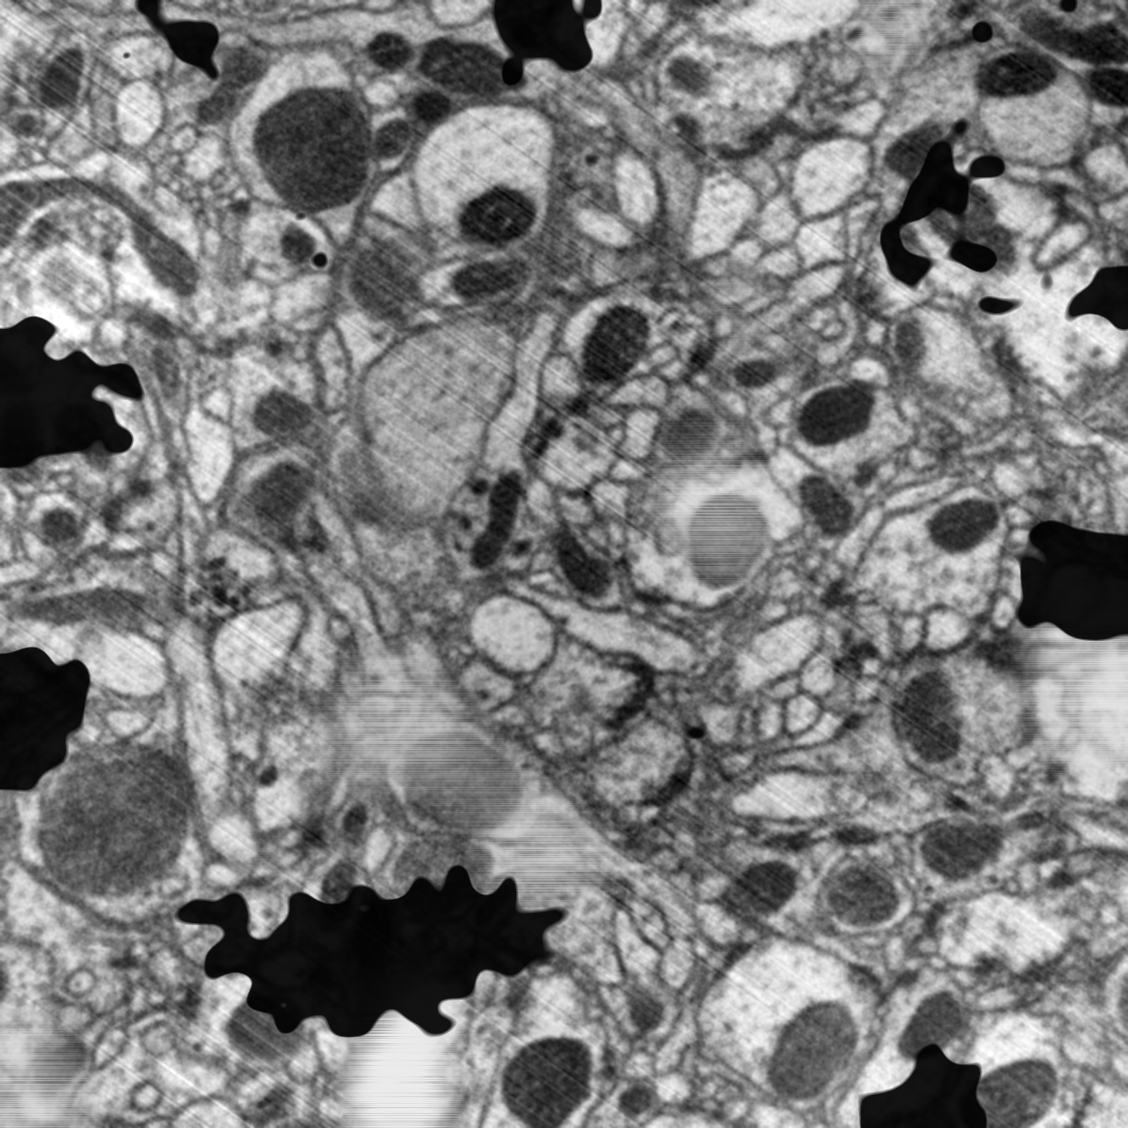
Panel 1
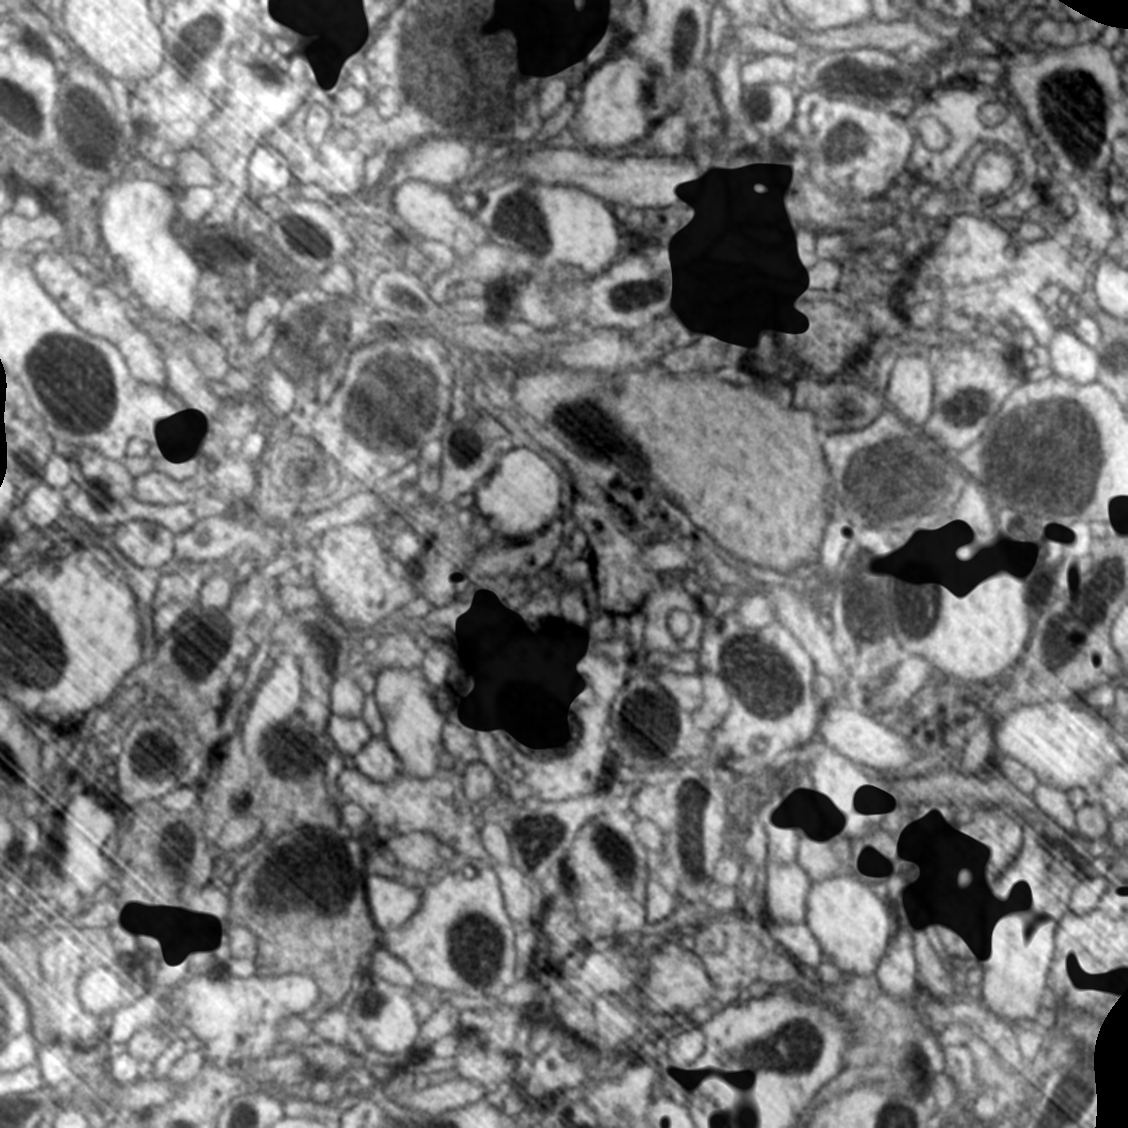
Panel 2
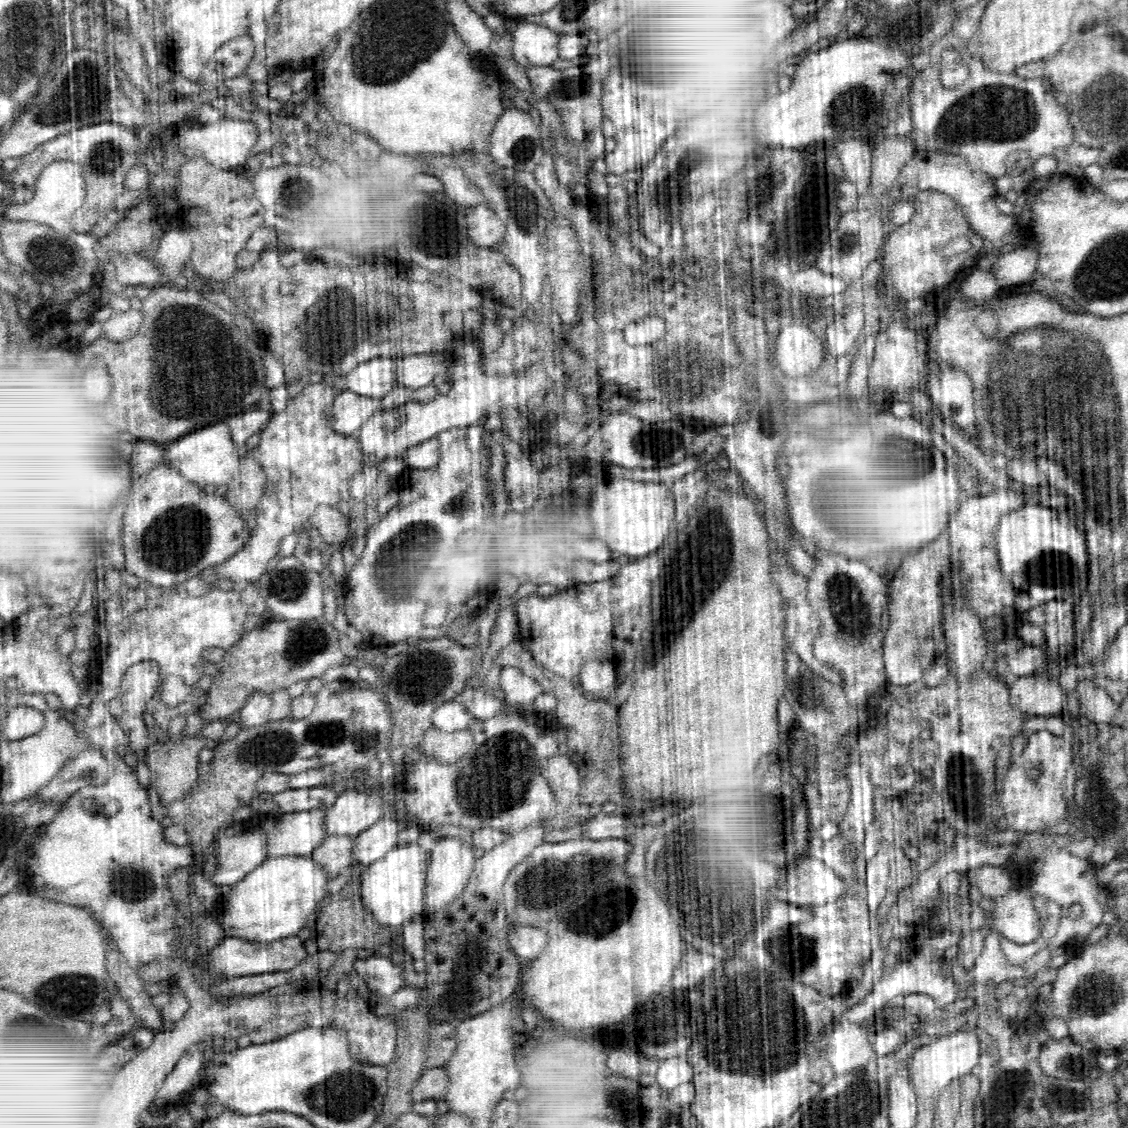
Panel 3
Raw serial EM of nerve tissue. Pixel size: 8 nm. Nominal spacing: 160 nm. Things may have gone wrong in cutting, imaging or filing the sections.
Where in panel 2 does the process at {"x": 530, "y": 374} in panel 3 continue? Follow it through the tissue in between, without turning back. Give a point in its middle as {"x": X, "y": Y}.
{"x": 415, "y": 711}

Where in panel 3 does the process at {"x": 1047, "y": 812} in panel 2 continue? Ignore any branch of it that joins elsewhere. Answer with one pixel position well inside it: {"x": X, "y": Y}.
{"x": 432, "y": 1086}

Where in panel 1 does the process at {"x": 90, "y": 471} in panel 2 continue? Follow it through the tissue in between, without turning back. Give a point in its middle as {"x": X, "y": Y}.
{"x": 642, "y": 1006}

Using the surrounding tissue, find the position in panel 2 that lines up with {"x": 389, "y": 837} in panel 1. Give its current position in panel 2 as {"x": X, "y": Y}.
{"x": 358, "y": 313}

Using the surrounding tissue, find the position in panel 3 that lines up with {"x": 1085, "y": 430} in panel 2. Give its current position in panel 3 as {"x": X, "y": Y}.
{"x": 787, "y": 1054}

